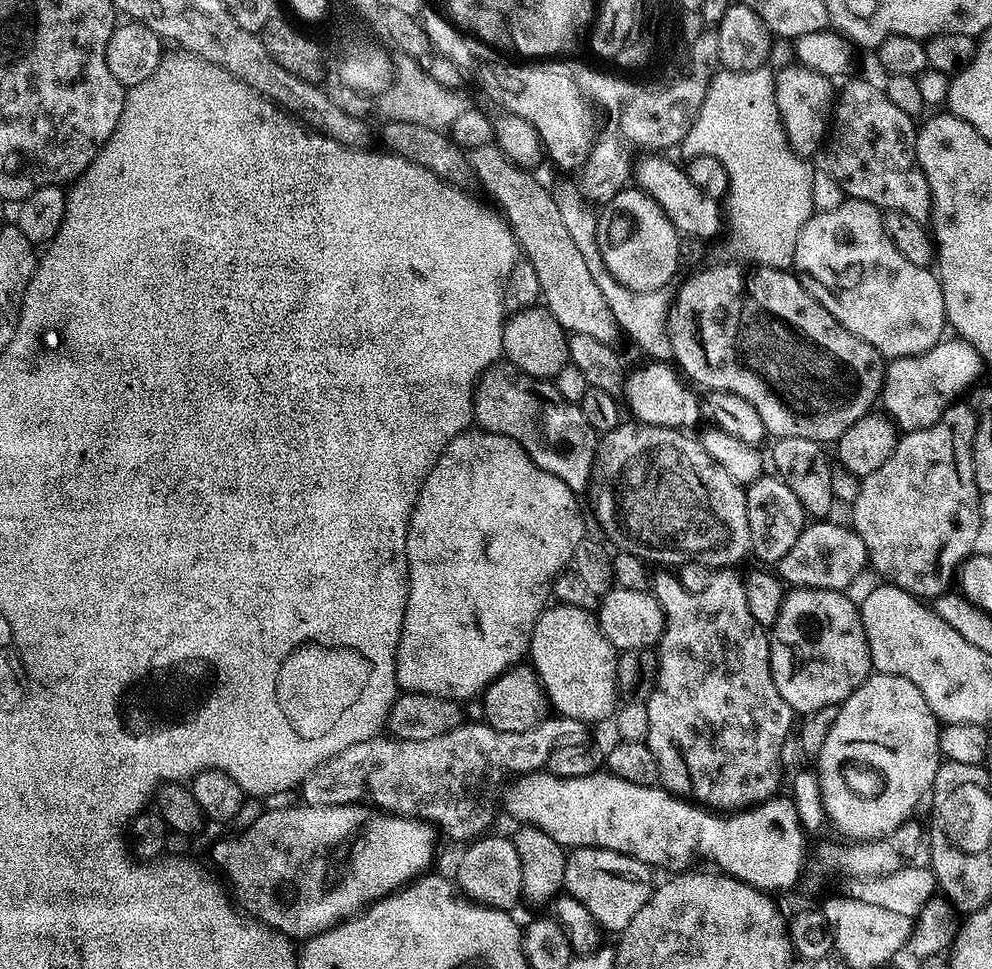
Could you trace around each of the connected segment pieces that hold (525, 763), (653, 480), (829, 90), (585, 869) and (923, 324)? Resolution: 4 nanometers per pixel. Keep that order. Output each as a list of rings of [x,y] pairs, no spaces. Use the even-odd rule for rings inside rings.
[[[545,718],[538,726],[521,732],[499,732],[491,728],[487,722],[465,722],[446,734],[438,734],[438,738],[398,740],[391,734],[373,736],[366,742],[358,742],[334,754],[334,758],[330,758],[312,771],[302,785],[302,800],[305,804],[318,806],[367,802],[393,814],[433,822],[441,829],[446,828],[452,835],[464,840],[463,842],[468,842],[485,831],[484,823],[488,820],[483,806],[480,805],[480,791],[495,780],[503,781],[503,776],[507,772],[523,774],[541,771],[548,763],[550,750],[554,750],[557,740],[562,735],[561,721],[556,720]]]
[[[622,422],[614,430],[603,433],[599,437],[598,443],[594,448],[592,457],[592,468],[588,478],[586,487],[586,495],[588,494],[588,504],[592,507],[592,516],[596,519],[598,527],[604,531],[603,539],[605,541],[613,540],[614,543],[620,544],[625,549],[631,550],[637,554],[645,554],[644,552],[688,552],[689,557],[696,558],[703,554],[702,559],[709,568],[713,570],[723,569],[725,566],[734,566],[738,560],[745,555],[749,555],[751,549],[750,526],[747,525],[747,498],[745,489],[736,483],[734,478],[730,478],[730,474],[726,474],[726,470],[722,470],[722,466],[718,466],[710,458],[710,454],[706,454],[706,450],[701,446],[699,439],[687,436],[687,431],[678,428],[663,428],[662,426],[654,426],[653,424],[641,424],[639,422]]]
[[[791,62],[774,76],[776,85],[776,105],[786,130],[786,138],[795,152],[805,158],[821,151],[828,135],[830,117],[834,111],[834,84],[831,79],[799,62]]]
[[[573,848],[567,858],[563,891],[582,902],[582,906],[594,914],[601,929],[622,930],[652,896],[653,873],[634,856],[605,848]]]
[[[844,199],[834,210],[816,212],[802,226],[791,271],[814,299],[850,334],[862,338],[885,358],[917,356],[939,344],[946,332],[940,277],[932,268],[914,266],[898,254],[884,229],[884,212],[865,200]]]

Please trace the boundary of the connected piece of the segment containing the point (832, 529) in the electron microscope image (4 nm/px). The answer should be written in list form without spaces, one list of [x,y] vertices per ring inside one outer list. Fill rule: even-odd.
[[[828,522],[805,523],[794,546],[790,547],[789,552],[778,563],[781,581],[792,586],[844,592],[855,582],[856,575],[863,568],[869,567],[868,551],[856,531],[848,526],[843,528],[840,524],[824,523]]]

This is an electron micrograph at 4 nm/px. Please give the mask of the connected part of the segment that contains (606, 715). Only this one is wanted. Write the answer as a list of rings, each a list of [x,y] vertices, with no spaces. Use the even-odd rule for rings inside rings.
[[[559,602],[545,607],[532,631],[528,656],[544,686],[549,705],[557,708],[565,721],[585,720],[592,726],[615,717],[616,696],[621,695],[616,664],[618,650],[606,638],[593,613]]]

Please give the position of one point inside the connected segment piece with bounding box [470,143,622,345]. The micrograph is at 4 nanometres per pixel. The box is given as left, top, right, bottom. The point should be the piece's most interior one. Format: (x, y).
(570, 294)

